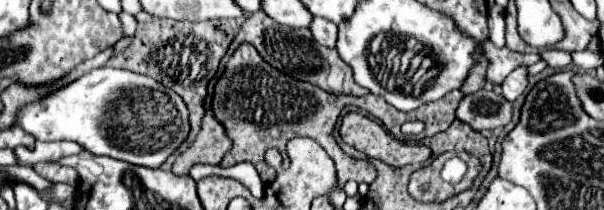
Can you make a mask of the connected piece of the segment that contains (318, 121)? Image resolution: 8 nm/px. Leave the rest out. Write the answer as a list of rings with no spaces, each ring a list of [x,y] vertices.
[[[242,43],[232,59],[226,65],[226,71],[222,75],[222,79],[218,81],[216,89],[214,89],[214,99],[212,99],[212,107],[216,113],[216,119],[226,127],[228,137],[234,141],[232,151],[222,159],[222,167],[232,167],[236,163],[248,161],[256,167],[260,179],[264,183],[272,183],[276,177],[276,169],[268,167],[268,163],[264,161],[264,153],[268,147],[278,147],[278,151],[282,153],[282,167],[284,167],[284,151],[286,151],[286,143],[292,137],[310,137],[316,139],[326,151],[328,155],[334,159],[336,165],[336,187],[342,189],[346,185],[346,181],[356,181],[356,183],[372,183],[377,177],[376,169],[367,161],[362,159],[352,159],[346,155],[338,143],[334,141],[334,125],[336,125],[336,115],[340,115],[342,107],[354,103],[360,109],[366,109],[370,115],[380,117],[380,121],[388,127],[388,131],[398,137],[404,139],[404,135],[400,133],[400,125],[404,121],[412,121],[418,119],[418,113],[400,113],[396,111],[392,105],[388,105],[382,97],[368,93],[366,97],[338,97],[332,93],[326,93],[324,89],[312,85],[312,83],[304,83],[304,81],[296,81],[284,73],[280,73],[278,69],[270,67],[252,45]]]

